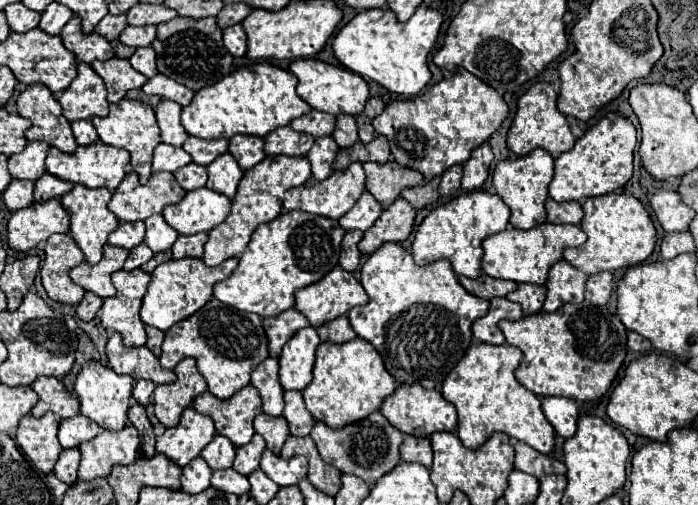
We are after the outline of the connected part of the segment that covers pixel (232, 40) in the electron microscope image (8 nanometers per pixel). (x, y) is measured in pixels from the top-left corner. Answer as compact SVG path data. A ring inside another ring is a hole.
M232 25L224 29L224 45L232 57L246 55L246 33L240 25Z

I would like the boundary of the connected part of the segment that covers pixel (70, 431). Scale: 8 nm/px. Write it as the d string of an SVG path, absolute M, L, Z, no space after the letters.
M76 415L76 417L60 421L58 439L64 449L76 449L82 443L94 439L98 433L100 433L100 427L96 423L92 423L90 419L82 415Z

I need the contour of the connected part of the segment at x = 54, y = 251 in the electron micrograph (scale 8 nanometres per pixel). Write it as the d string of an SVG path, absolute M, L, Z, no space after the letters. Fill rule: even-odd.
M52 235L44 247L46 259L40 269L42 285L52 301L64 305L78 305L84 297L84 289L74 285L70 279L70 269L84 261L84 253L74 243L74 239L66 235Z

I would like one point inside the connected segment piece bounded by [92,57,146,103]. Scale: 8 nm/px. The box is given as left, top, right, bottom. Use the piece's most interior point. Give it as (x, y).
(119, 77)

